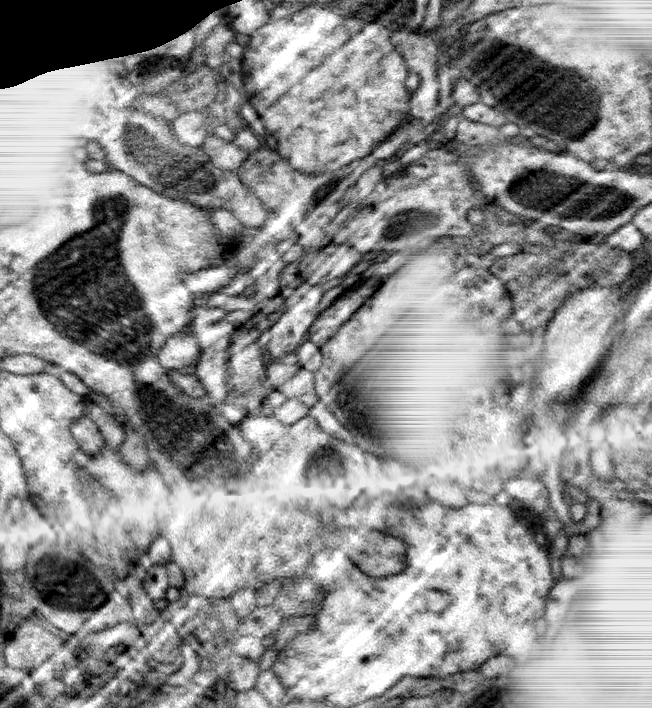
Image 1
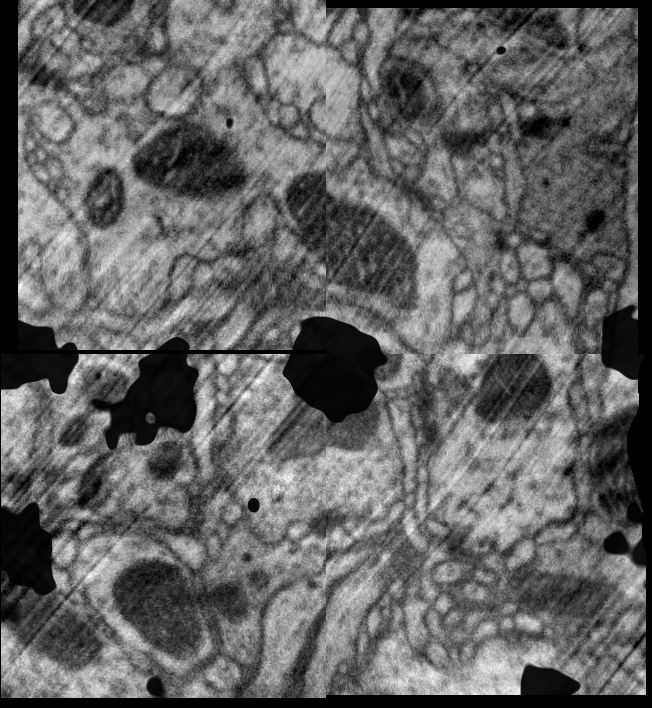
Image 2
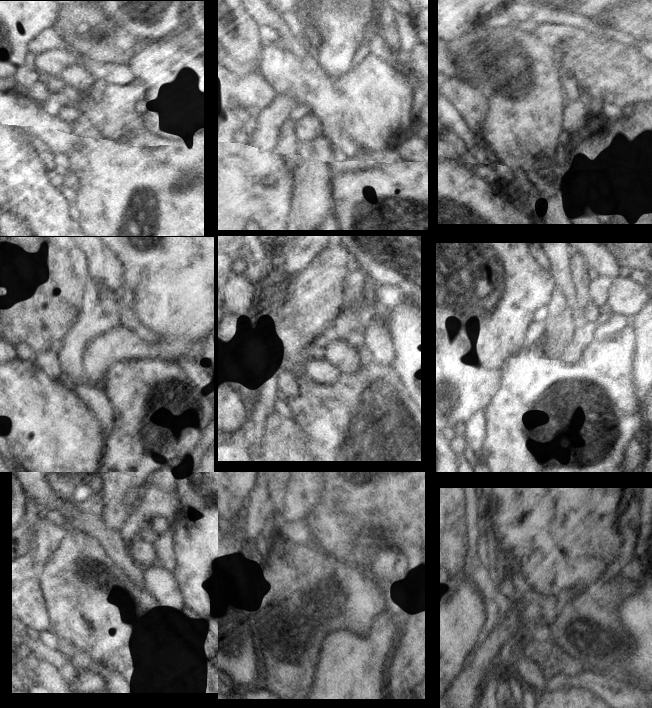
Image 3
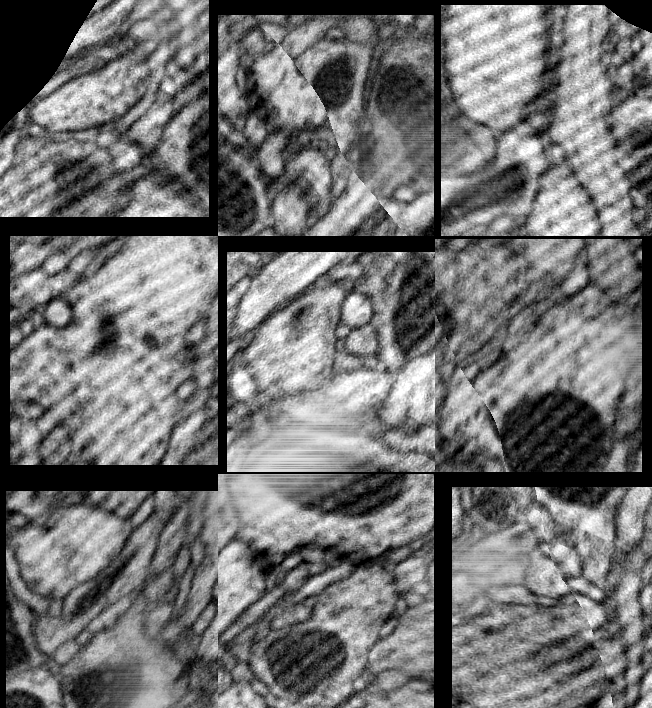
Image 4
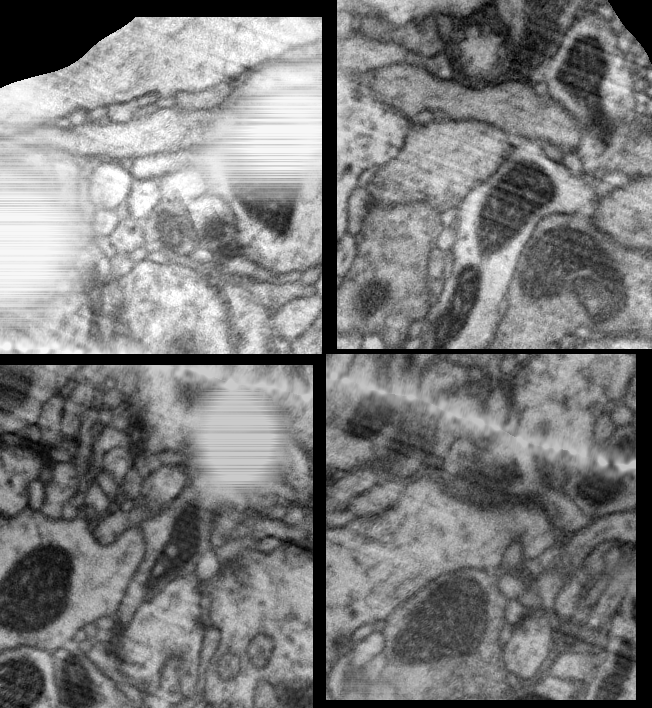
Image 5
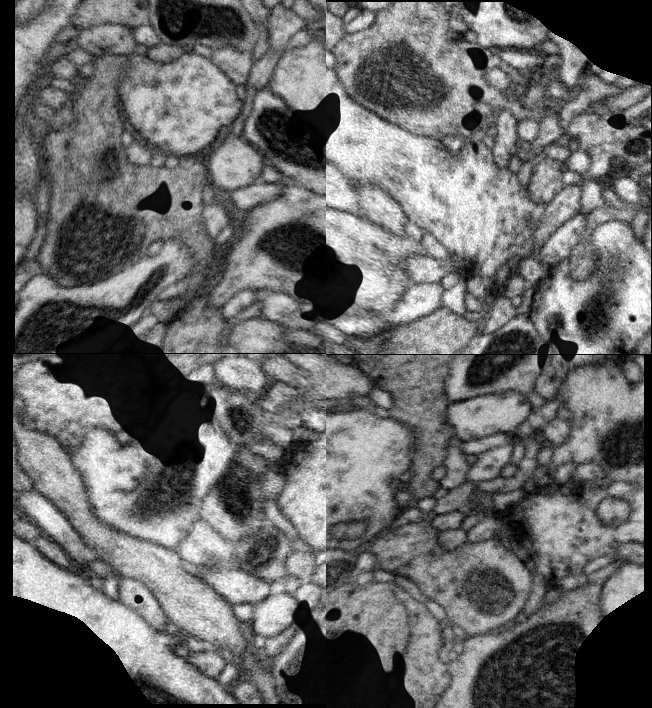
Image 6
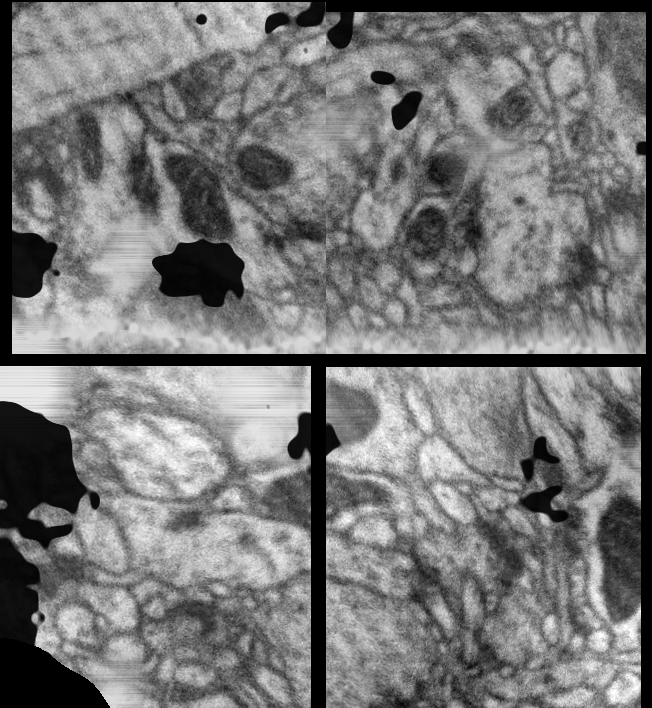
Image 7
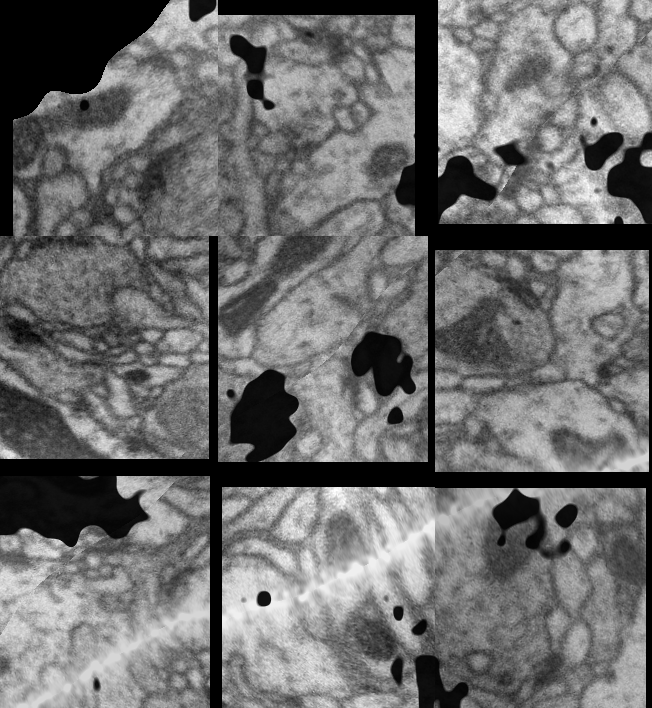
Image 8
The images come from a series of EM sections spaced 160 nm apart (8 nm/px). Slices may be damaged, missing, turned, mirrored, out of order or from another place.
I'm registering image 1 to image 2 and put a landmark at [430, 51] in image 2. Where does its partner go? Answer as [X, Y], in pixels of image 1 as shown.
[44, 619]

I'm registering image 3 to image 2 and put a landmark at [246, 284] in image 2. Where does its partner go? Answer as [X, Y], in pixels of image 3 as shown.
[282, 287]

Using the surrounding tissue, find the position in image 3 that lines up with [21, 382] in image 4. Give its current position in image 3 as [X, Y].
[96, 152]

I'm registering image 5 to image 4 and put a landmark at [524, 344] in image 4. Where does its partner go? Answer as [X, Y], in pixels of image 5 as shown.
[360, 176]

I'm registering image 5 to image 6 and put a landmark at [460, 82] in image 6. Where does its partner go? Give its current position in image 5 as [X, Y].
[395, 675]

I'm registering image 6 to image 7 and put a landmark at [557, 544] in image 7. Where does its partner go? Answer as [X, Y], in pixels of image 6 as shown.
[539, 271]

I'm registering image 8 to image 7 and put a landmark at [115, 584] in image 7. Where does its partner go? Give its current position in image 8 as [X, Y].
[379, 104]

